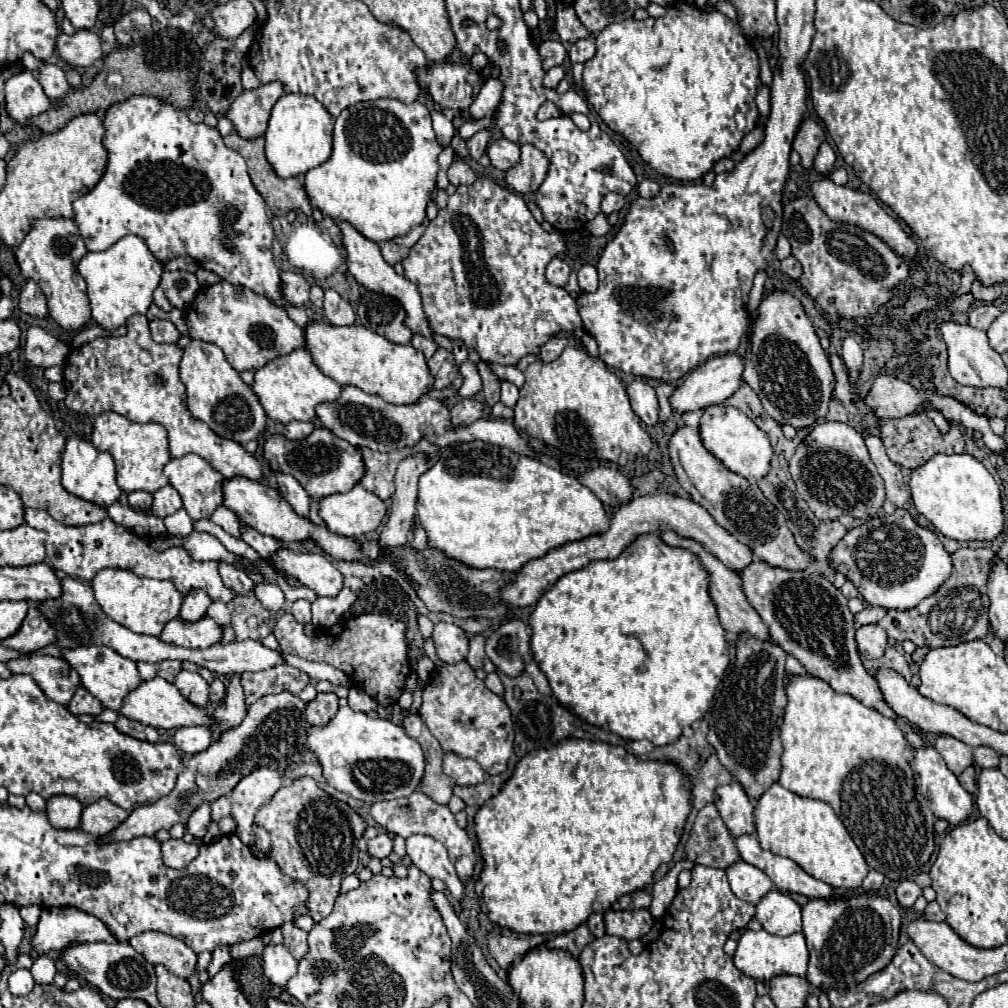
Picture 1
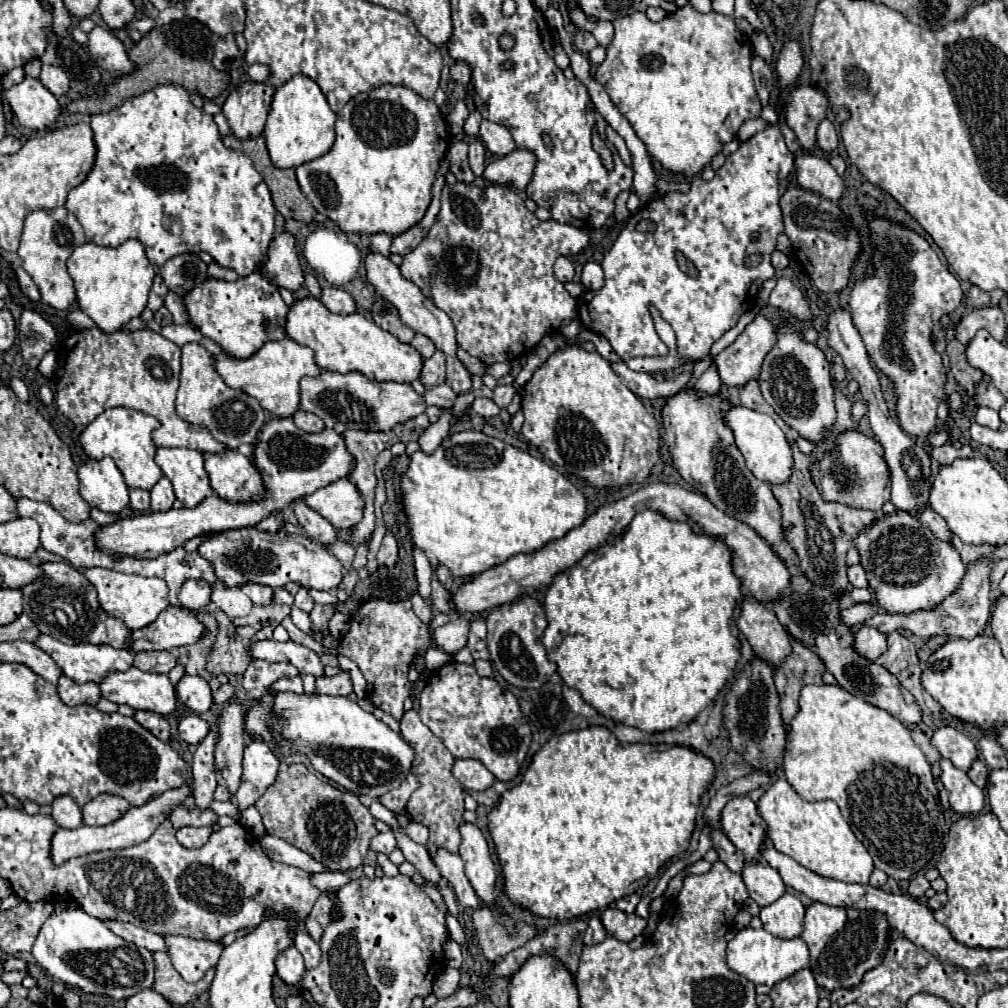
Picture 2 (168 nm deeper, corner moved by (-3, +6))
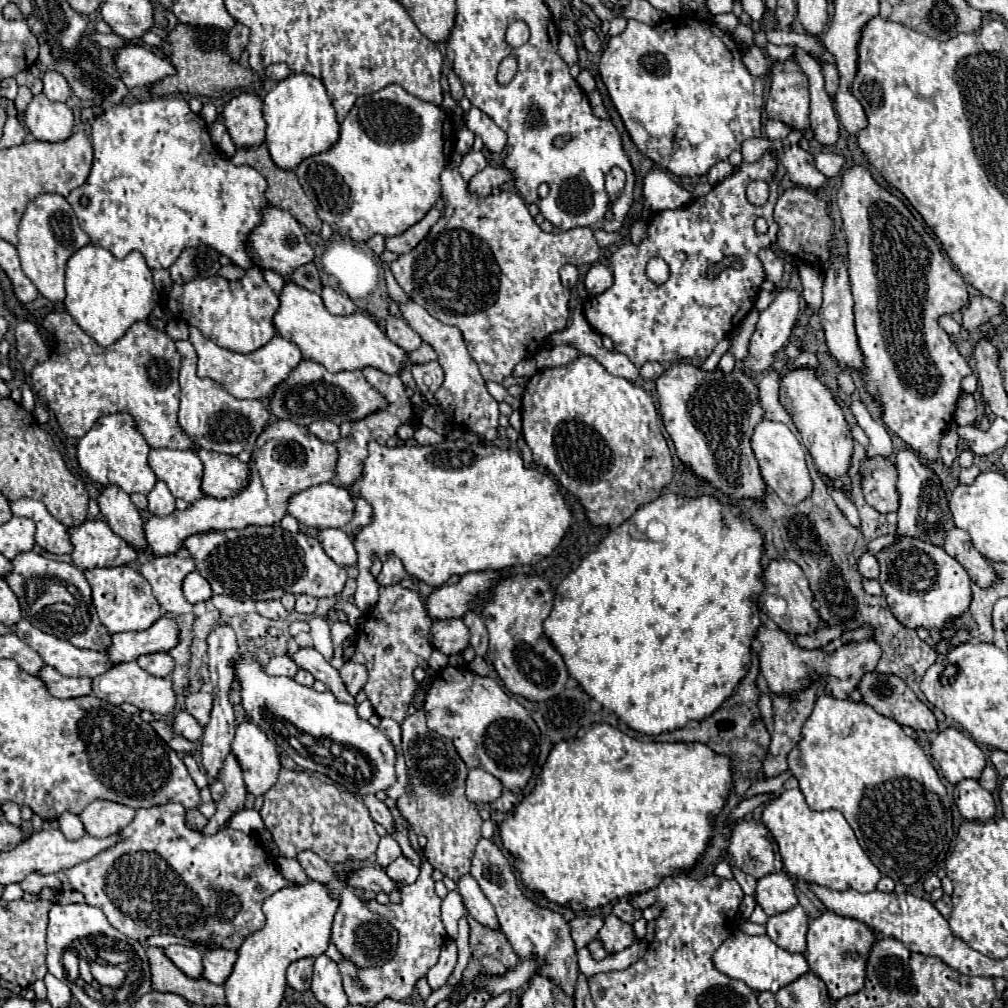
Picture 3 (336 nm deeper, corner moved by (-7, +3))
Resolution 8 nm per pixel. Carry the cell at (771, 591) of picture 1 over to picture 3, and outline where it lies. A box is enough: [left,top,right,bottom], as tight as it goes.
[857,672,937,732]

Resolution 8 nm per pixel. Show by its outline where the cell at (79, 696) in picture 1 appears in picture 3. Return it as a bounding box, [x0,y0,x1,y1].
[39,666,91,698]

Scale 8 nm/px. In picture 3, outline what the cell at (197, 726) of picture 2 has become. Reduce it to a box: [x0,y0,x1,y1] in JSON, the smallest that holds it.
[173,712,203,742]

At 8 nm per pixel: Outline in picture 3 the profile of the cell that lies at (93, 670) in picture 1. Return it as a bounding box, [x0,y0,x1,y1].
[15,620,113,678]

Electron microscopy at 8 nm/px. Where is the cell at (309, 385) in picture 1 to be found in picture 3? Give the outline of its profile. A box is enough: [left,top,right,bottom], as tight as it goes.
[189,326,303,400]

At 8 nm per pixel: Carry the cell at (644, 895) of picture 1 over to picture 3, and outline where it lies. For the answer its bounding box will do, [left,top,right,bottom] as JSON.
[613,898,635,924]

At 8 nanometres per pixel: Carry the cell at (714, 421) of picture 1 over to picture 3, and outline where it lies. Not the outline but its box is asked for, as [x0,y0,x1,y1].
[751,420,811,504]

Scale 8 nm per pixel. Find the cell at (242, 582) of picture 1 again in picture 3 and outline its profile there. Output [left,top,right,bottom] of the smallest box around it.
[257,600,287,620]

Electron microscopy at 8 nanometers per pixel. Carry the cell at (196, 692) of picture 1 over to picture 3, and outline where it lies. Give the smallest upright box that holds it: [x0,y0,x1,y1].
[185,692,213,726]

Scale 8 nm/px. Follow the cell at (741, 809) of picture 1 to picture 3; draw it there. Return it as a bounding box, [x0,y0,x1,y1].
[729,818,783,878]

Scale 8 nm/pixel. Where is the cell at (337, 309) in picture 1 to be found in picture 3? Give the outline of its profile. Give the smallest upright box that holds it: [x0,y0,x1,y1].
[321,286,357,314]

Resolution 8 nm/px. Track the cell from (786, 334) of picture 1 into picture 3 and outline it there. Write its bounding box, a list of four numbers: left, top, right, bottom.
[779,368,853,490]

